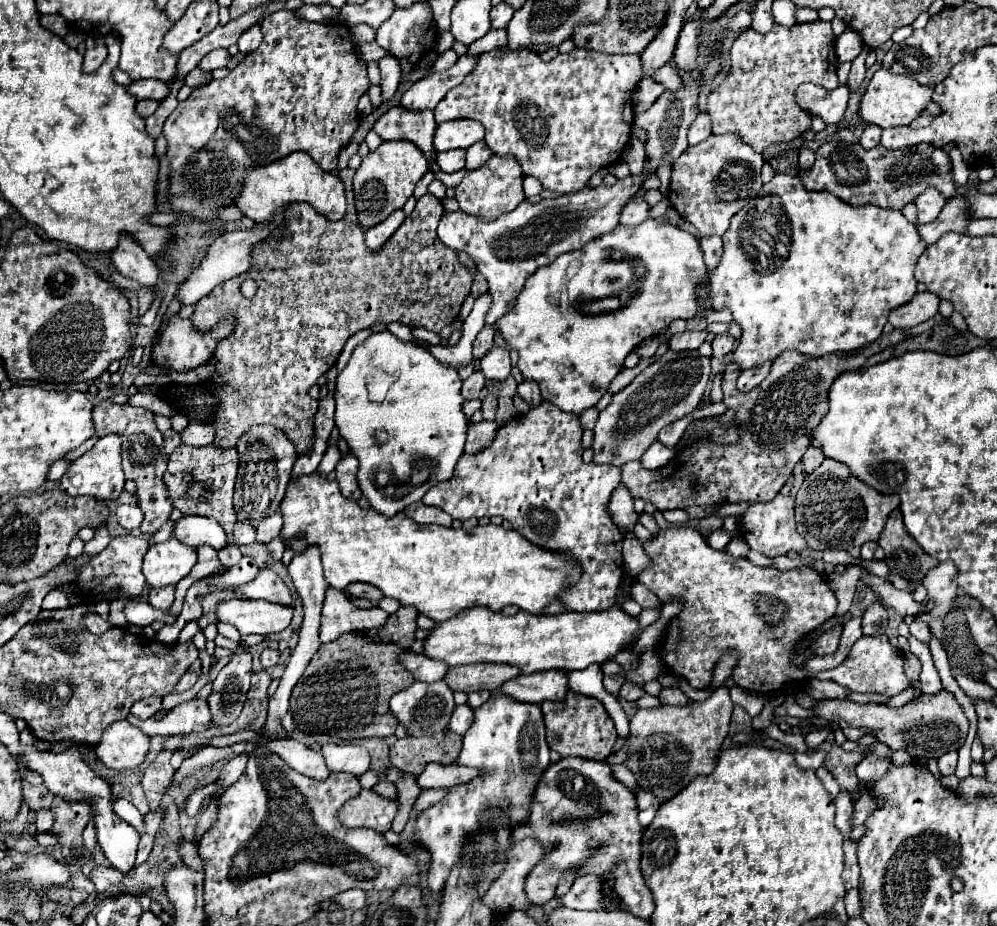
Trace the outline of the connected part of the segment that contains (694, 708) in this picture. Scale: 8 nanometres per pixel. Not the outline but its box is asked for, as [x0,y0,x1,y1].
[606,687,734,803]

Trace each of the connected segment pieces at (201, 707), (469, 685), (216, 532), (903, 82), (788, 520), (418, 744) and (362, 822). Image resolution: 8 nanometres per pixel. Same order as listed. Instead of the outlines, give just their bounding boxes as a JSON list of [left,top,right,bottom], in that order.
[[126,699,212,737],[444,663,520,691],[174,515,230,551],[860,69,934,129],[738,493,808,557],[390,729,462,775],[340,789,398,833]]

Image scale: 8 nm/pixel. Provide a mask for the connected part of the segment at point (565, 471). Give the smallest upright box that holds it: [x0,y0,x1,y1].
[424,401,624,611]

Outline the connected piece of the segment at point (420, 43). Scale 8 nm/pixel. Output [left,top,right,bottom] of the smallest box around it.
[376,3,438,71]

